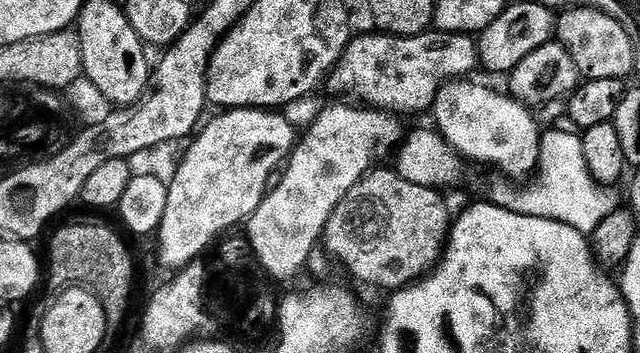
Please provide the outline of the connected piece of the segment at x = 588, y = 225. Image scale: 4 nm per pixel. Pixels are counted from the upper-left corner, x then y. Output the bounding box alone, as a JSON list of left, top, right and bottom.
[472,130,621,237]

